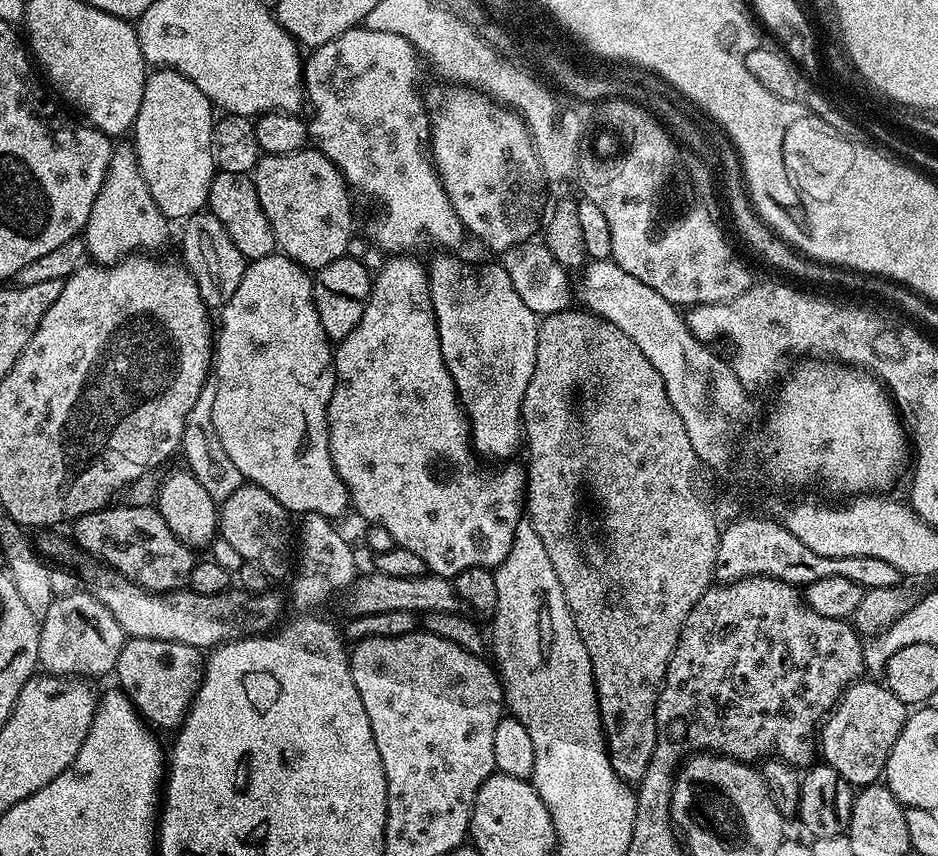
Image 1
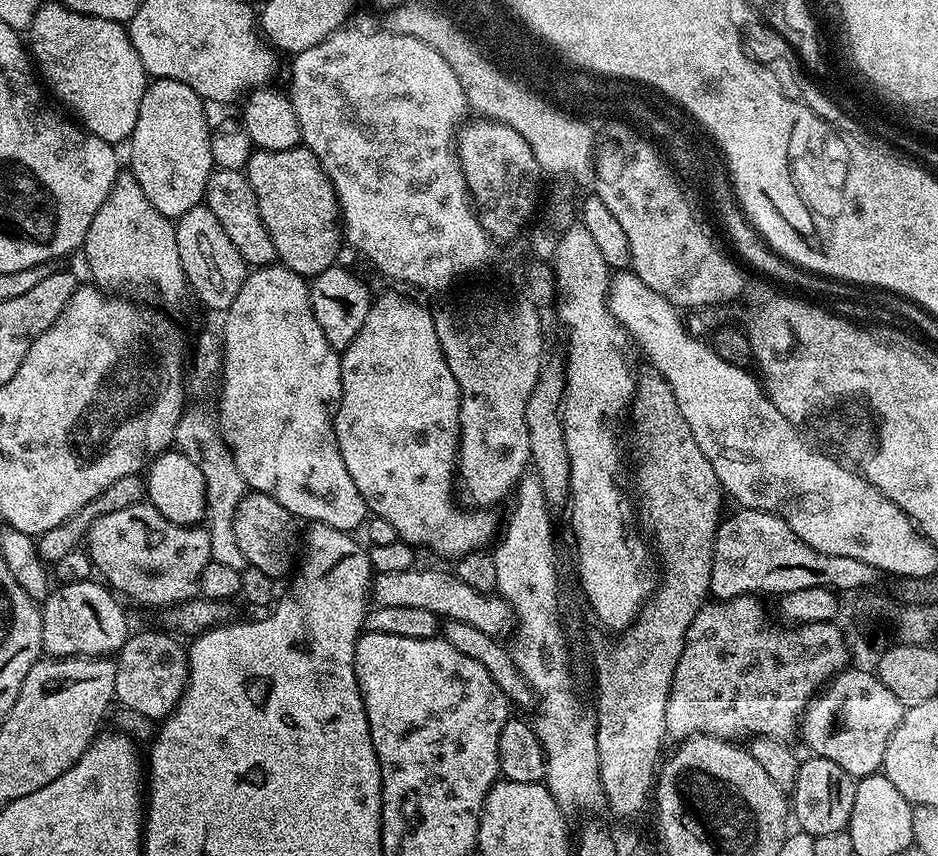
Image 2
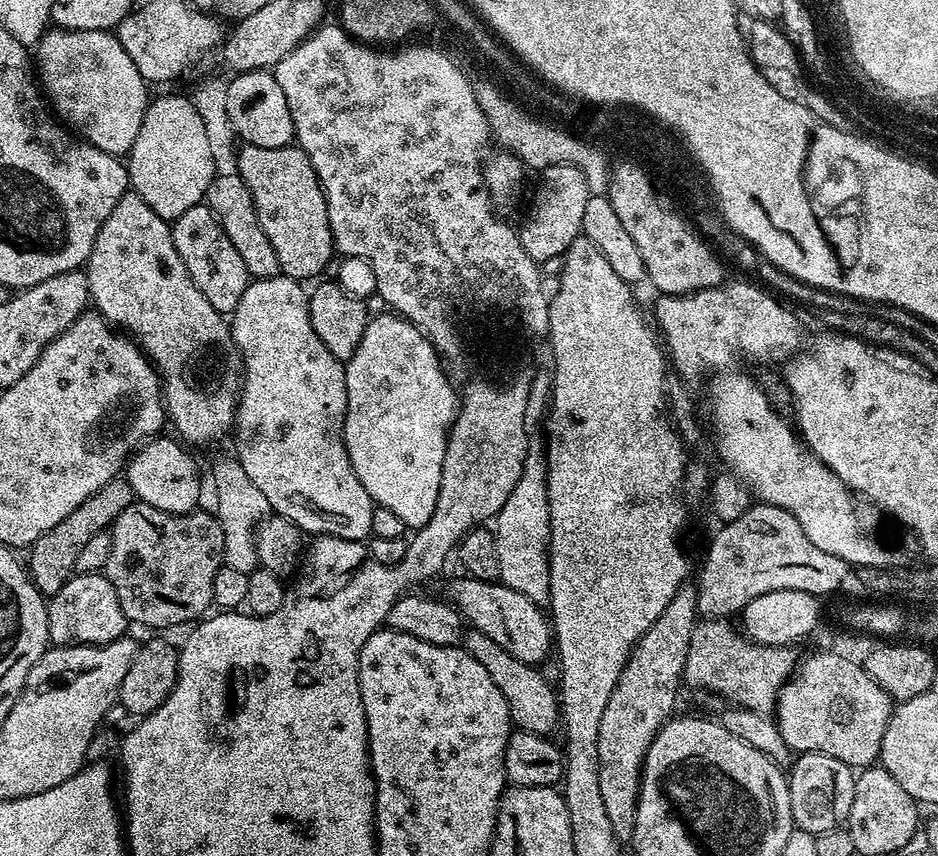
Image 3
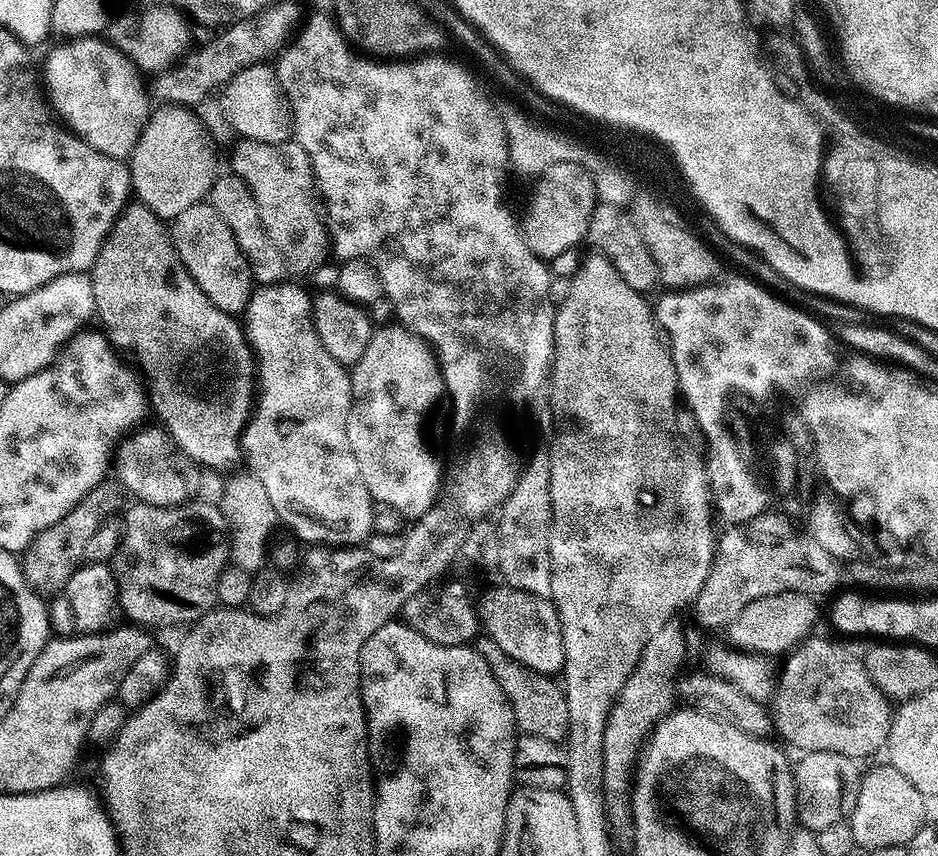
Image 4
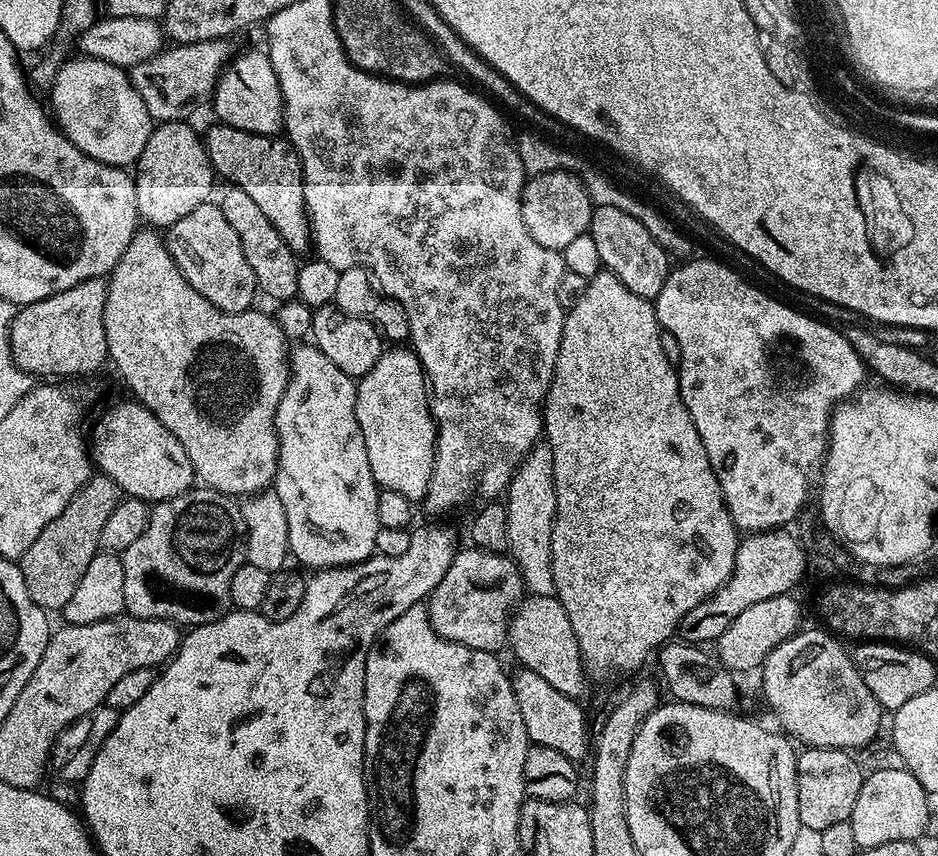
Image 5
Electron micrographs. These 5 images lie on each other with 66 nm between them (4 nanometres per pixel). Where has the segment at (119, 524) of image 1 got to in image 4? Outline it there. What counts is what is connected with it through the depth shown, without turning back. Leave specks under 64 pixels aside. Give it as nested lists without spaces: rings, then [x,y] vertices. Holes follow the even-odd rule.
[[[200,498],[193,499],[187,506],[177,506],[175,508],[159,508],[153,504],[133,503],[133,508],[129,507],[123,513],[122,525],[123,532],[120,538],[120,545],[115,556],[110,561],[110,567],[116,578],[116,590],[118,593],[118,608],[121,613],[129,616],[131,623],[136,626],[147,626],[152,628],[168,628],[171,624],[184,624],[191,626],[197,620],[201,620],[213,611],[218,604],[218,578],[222,570],[230,564],[230,529],[228,527],[228,517],[224,515],[223,507],[212,504],[203,504]]]

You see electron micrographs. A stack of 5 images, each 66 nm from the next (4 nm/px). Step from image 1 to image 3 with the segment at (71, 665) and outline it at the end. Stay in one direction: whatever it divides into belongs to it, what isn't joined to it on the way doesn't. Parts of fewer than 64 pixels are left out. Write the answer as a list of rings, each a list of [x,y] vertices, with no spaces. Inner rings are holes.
[[[82,572],[73,575],[65,581],[60,590],[50,596],[46,607],[48,610],[48,638],[53,645],[109,644],[125,635],[126,621],[122,614],[120,599],[107,576],[100,572]]]

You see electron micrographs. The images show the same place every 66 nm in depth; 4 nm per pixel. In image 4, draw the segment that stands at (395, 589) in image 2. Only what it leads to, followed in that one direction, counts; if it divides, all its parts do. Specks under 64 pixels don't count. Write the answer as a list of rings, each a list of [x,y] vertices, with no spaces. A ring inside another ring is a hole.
[[[492,588],[484,601],[479,601],[478,615],[487,639],[498,642],[514,662],[530,666],[530,670],[555,677],[564,671],[564,643],[558,610],[547,596],[535,596],[517,588]]]

